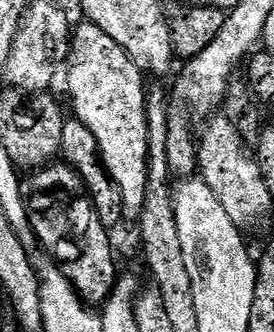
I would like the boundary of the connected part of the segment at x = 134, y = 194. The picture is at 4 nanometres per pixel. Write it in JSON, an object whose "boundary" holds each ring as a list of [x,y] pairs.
{"boundary":[[[87,20],[81,23],[70,34],[68,98],[72,101],[71,113],[94,132],[94,140],[98,140],[100,149],[100,163],[122,196],[123,213],[136,216],[144,207],[148,175],[145,75],[119,44],[102,32],[102,28]]]}

